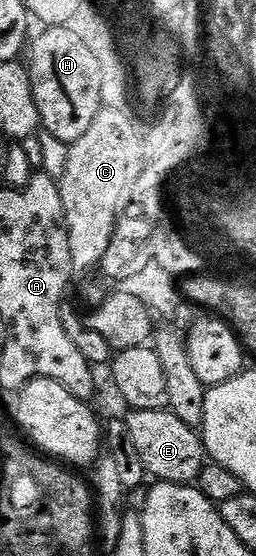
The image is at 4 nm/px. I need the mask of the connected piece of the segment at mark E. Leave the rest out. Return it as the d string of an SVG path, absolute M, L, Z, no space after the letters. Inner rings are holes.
M134 410L129 415L124 420L127 436L132 440L147 473L155 481L164 484L193 485L204 463L201 435L180 422L180 418L176 418L176 414L169 410Z

